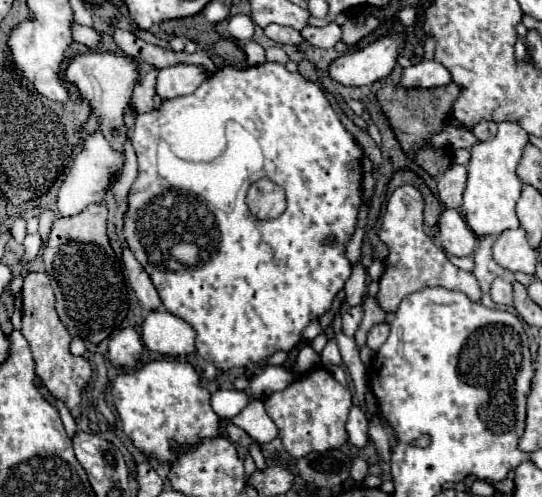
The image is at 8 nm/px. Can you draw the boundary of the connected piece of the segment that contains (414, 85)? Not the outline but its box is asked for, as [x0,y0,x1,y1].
[399,61,451,89]

